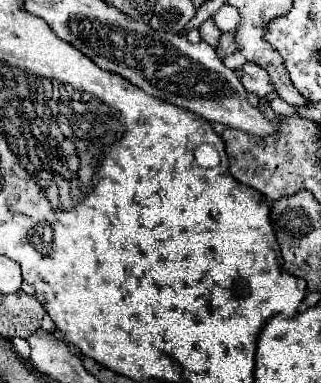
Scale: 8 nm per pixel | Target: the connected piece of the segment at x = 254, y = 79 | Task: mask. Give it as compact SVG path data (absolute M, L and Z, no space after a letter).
M245 63L243 65L241 83L247 91L255 93L257 97L265 97L265 95L273 93L273 83L269 79L269 73L263 67L259 67L257 63Z

